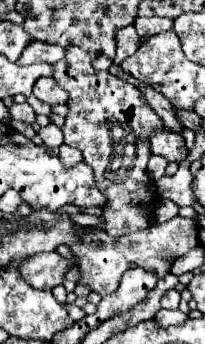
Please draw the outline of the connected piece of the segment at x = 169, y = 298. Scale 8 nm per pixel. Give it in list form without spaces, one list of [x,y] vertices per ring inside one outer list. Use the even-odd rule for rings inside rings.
[[[169,289],[169,291],[163,295],[163,299],[161,299],[161,307],[165,307],[165,309],[170,310],[178,309],[180,299],[181,295],[179,291],[175,291],[175,289]]]

